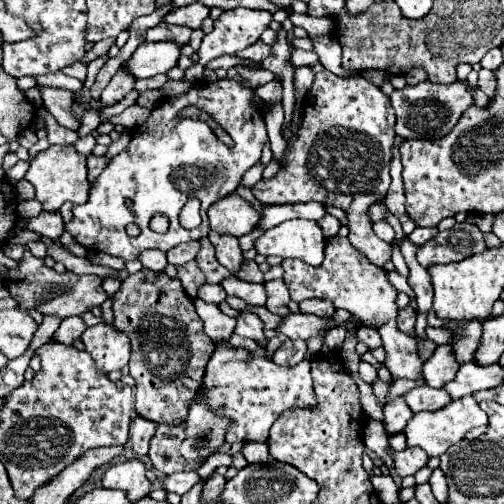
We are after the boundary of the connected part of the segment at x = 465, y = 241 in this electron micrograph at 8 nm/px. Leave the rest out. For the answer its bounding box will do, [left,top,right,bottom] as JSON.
[416,222,486,268]

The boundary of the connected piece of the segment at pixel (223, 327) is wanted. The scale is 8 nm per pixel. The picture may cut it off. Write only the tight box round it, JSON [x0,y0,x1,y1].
[194,300,318,444]

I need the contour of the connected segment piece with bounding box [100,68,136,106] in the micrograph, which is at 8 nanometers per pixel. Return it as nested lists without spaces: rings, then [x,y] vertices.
[[[118,68],[118,72],[112,76],[112,80],[108,82],[108,86],[102,92],[102,106],[112,106],[116,102],[120,102],[132,88],[134,88],[136,78],[126,70],[126,68]]]

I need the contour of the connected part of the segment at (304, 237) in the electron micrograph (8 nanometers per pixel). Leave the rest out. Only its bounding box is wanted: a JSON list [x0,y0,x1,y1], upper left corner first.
[254,220,324,266]

